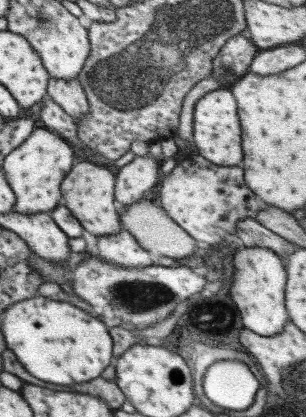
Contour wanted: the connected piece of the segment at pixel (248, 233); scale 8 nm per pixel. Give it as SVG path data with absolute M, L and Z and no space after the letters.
M252 218L238 220L235 225L235 236L242 241L245 247L273 250L281 258L283 264L286 264L288 255L284 252L284 246L288 244L288 241L262 227L256 220Z

